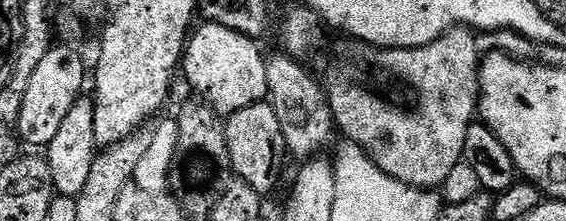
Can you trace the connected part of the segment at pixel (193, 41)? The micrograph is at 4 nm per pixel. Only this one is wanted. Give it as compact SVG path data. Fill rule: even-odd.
M204 21L191 32L183 53L182 74L192 87L208 87L208 79L212 79L212 87L216 87L216 95L220 95L220 107L235 107L238 113L263 100L268 91L269 68L264 67L265 56L251 55L247 49L233 43L231 26L220 21Z

